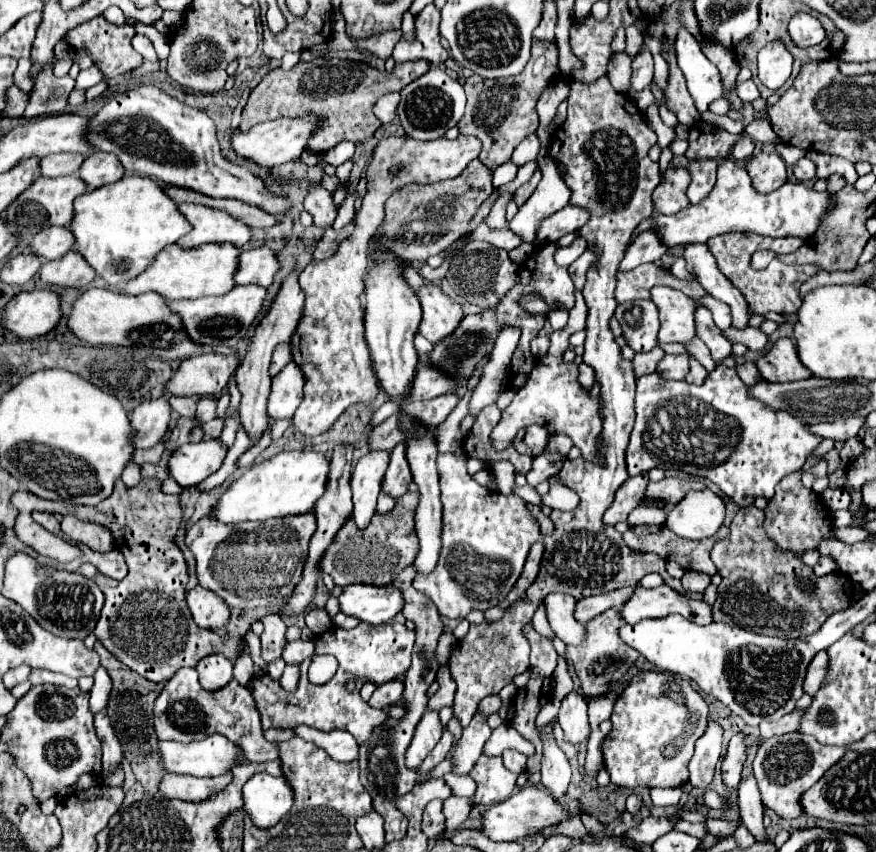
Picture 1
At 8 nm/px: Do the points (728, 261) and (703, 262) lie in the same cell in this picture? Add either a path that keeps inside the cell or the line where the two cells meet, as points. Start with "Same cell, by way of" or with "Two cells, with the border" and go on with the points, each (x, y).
Two cells, with the border (707, 244), (712, 256), (716, 259), (719, 271), (741, 291), (752, 313)

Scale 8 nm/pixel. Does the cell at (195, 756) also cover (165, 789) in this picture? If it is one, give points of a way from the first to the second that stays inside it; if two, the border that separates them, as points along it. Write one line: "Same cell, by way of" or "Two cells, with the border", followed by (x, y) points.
Two cells, with the border (167, 773), (202, 778), (218, 777), (221, 775), (226, 775), (227, 773), (231, 773)

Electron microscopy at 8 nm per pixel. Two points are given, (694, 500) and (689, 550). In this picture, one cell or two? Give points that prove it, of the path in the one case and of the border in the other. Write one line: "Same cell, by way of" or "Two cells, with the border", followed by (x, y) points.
Two cells, with the border (665, 524), (665, 527), (677, 537), (689, 541), (702, 541), (715, 536), (724, 525)

